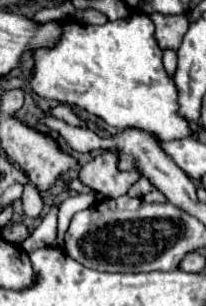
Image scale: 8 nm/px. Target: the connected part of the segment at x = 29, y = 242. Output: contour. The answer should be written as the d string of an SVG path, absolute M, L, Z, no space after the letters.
M53 206L51 212L41 220L41 224L37 228L33 228L33 232L21 242L21 248L27 254L37 250L37 248L51 246L55 242L55 236L57 236L57 212L59 212L59 208Z

